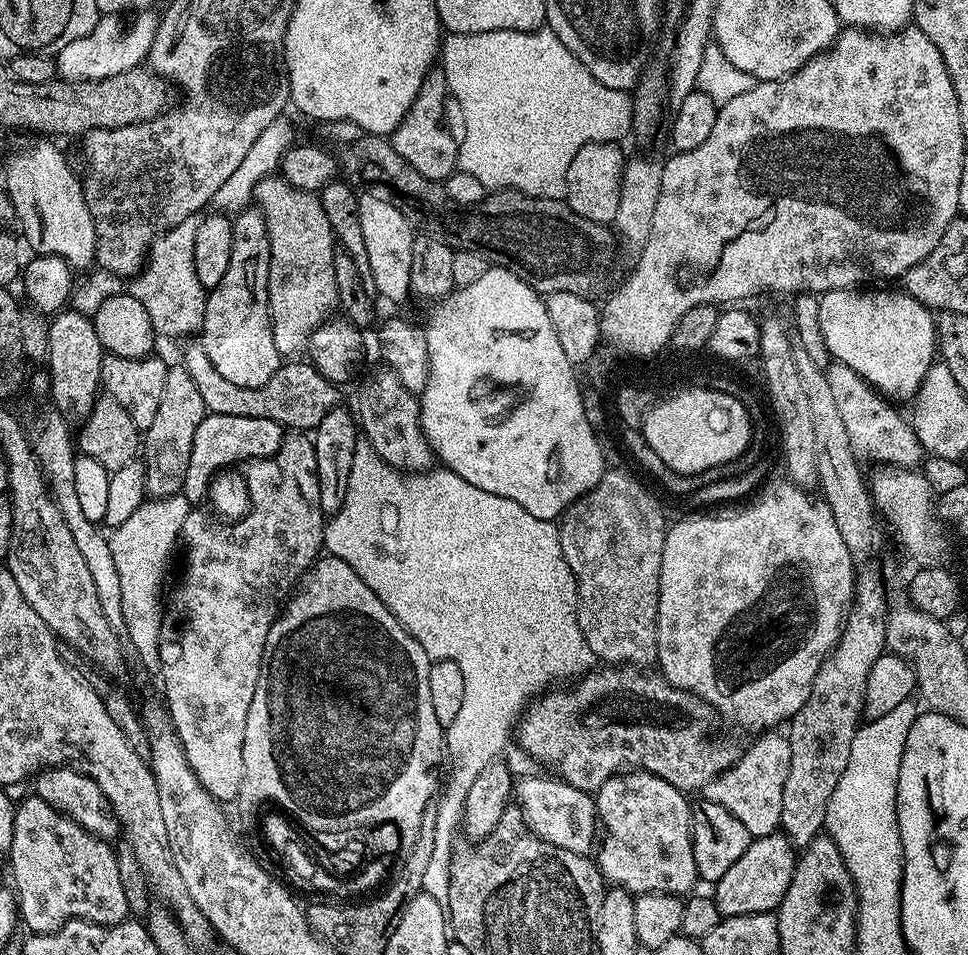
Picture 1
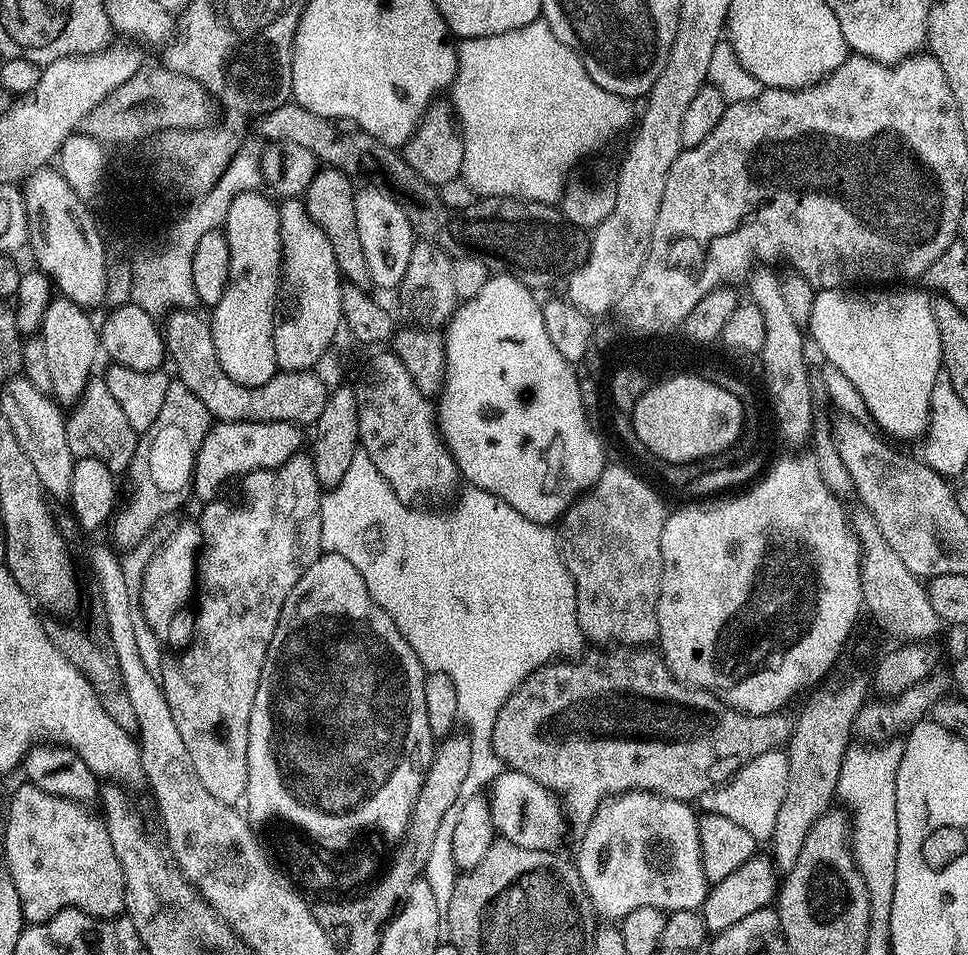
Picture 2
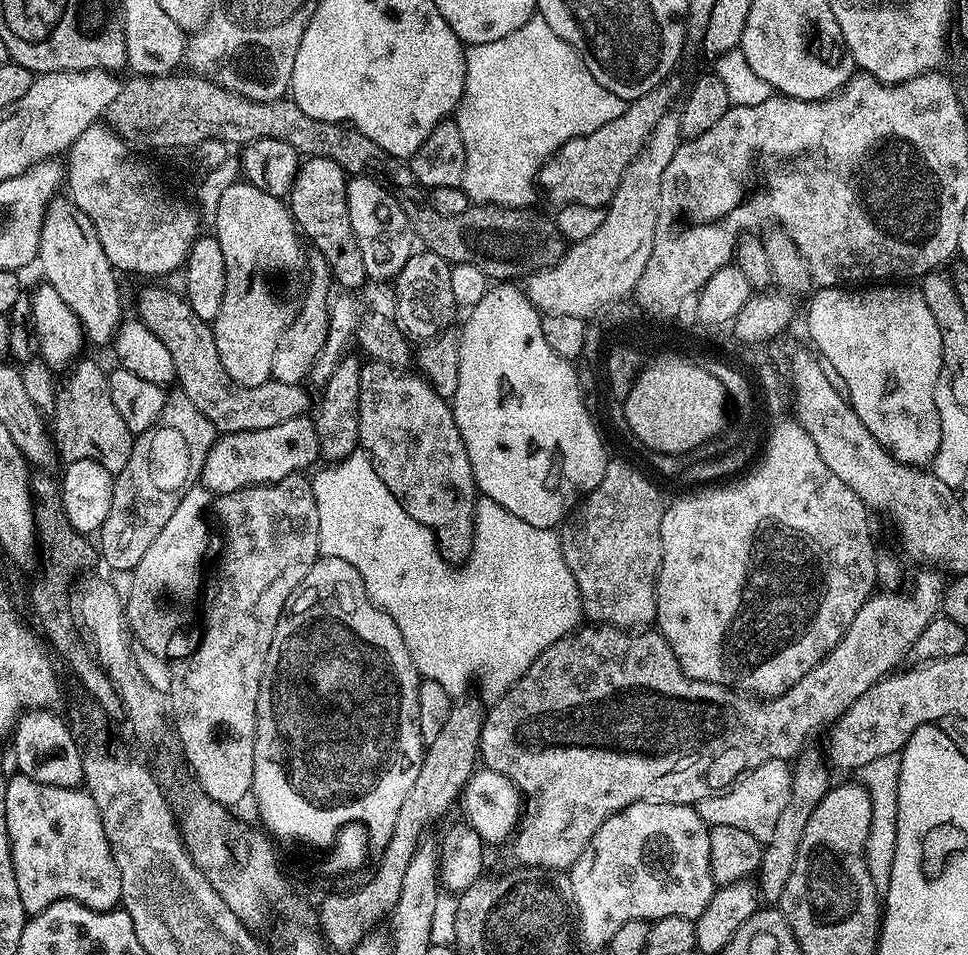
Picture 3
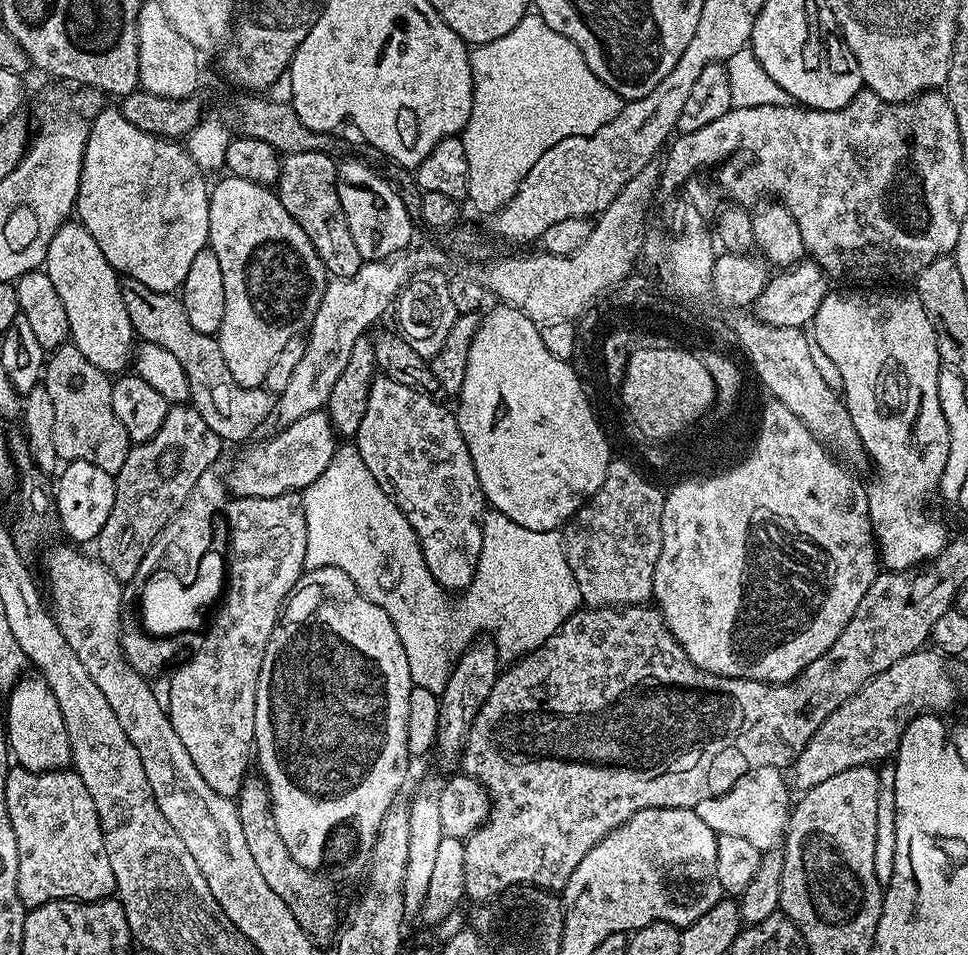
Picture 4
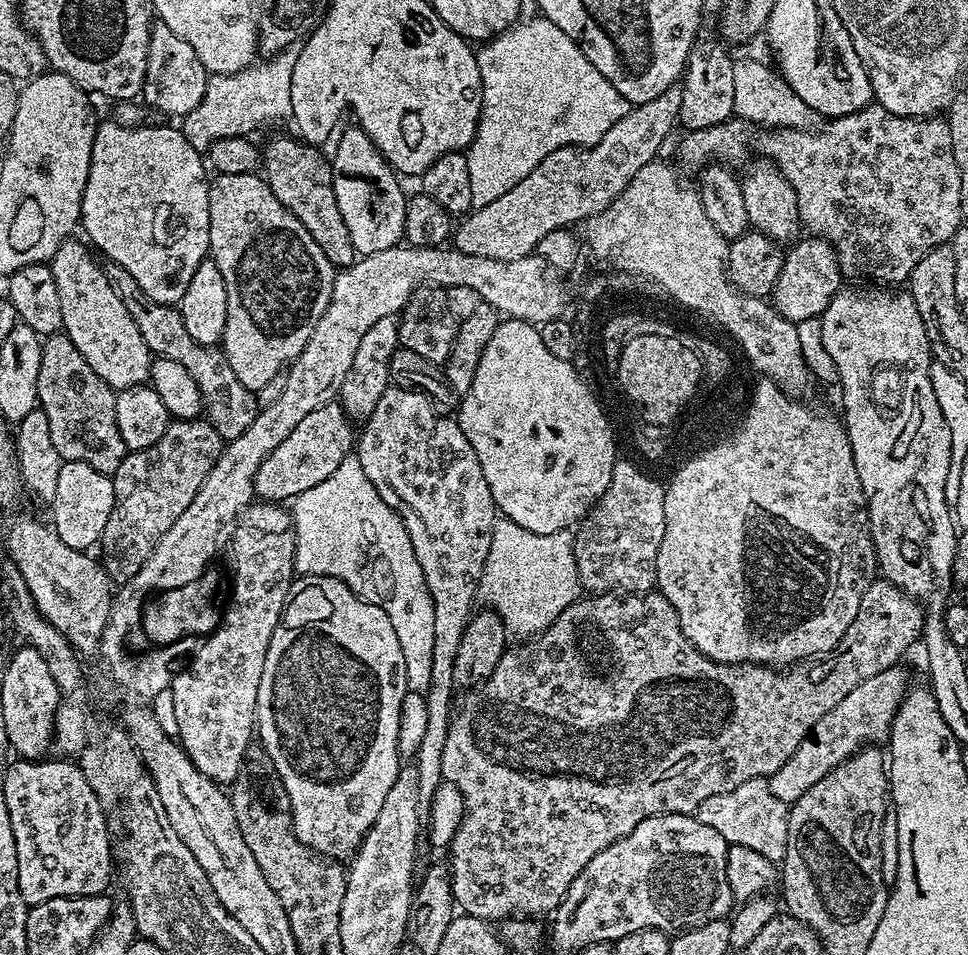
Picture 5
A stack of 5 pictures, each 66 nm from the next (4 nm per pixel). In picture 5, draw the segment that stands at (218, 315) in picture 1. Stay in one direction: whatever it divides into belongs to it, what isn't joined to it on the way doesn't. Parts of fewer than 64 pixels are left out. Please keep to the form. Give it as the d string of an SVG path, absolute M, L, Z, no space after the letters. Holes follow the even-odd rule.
M254 172L250 174L219 174L215 179L216 181L214 179L211 181L208 189L208 197L210 198L208 251L210 259L216 263L218 270L222 270L222 279L226 282L226 330L222 341L222 351L224 357L230 362L230 370L234 370L234 374L238 374L238 382L242 382L242 386L246 386L251 392L259 393L260 388L266 386L266 382L270 382L270 378L281 375L292 361L297 360L302 354L306 342L310 342L310 334L314 334L314 326L318 326L318 318L322 318L322 314L326 314L326 306L330 302L330 294L334 290L337 269L333 268L330 258L326 258L326 254L322 254L318 242L314 242L314 238L310 238L306 226L302 226L302 222L298 222L298 218L294 218L294 214L290 214L290 210L286 206L282 206L282 202L278 202L278 198L274 198L268 181L264 179L263 175Z

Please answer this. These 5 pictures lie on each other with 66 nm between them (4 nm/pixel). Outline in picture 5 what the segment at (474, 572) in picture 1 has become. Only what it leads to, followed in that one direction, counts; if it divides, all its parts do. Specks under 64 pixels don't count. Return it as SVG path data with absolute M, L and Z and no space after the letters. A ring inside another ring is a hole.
M355 454L342 458L338 470L334 470L326 482L310 486L310 490L291 501L290 511L296 531L296 572L300 576L329 576L340 580L350 586L353 596L384 611L390 626L394 626L394 636L398 638L406 658L408 691L427 692L434 648L434 606L430 590L426 586L422 566L418 566L418 558L414 558L414 546L410 542L410 534L406 534L402 518L398 518L398 514L382 502L378 490L374 490L370 478L366 478L360 459ZM497 519L492 531L490 554L482 570L479 595L487 607L502 618L504 629L512 638L535 638L566 610L581 599L578 566L572 549L573 533L561 530L554 534L534 534L522 530L513 520Z

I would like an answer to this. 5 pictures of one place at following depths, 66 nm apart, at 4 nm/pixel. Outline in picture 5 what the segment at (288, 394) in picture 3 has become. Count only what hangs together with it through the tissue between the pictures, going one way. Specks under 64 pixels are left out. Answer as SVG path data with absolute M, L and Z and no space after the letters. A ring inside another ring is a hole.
M114 263L107 265L108 281L114 286L114 290L122 298L126 310L130 310L130 318L138 326L146 346L157 357L165 356L185 368L198 382L198 390L202 394L203 415L209 424L218 430L218 434L226 442L238 438L250 422L254 422L258 411L257 393L251 392L242 382L238 382L238 374L230 370L230 362L224 357L223 351L216 346L205 346L194 342L186 330L186 322L182 322L179 307L171 304L159 304L154 302L154 298L146 298L142 286L134 282L134 277L127 270L122 270L122 266Z

